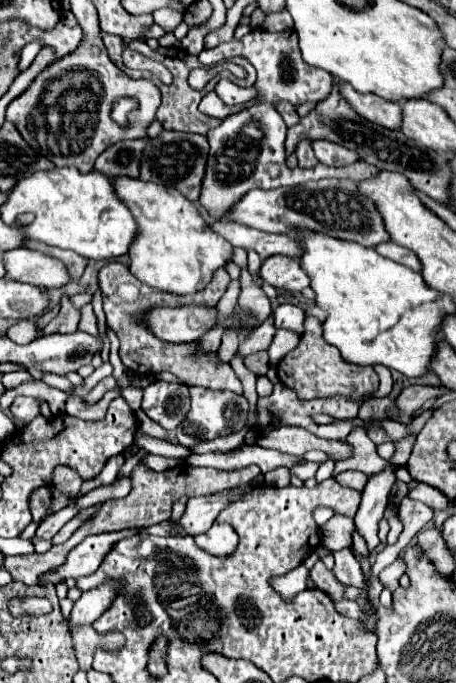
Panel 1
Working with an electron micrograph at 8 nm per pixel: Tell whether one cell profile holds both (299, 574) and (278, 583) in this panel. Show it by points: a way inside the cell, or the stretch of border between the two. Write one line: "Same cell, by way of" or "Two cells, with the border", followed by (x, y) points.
Same cell, by way of (288, 583)

